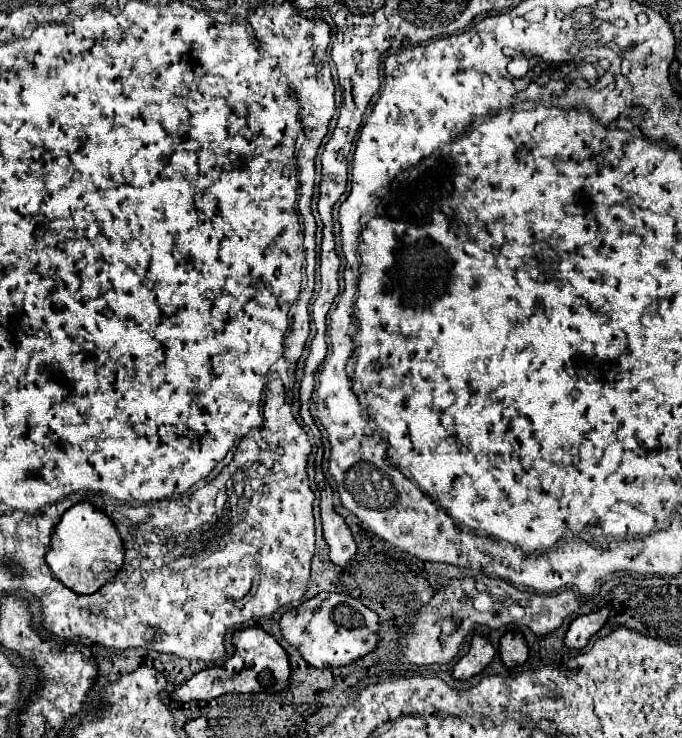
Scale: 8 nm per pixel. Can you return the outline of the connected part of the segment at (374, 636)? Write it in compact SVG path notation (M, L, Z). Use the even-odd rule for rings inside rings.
M318 593L282 615L280 621L284 639L294 645L308 665L316 669L350 665L378 647L380 621L378 615L350 595Z

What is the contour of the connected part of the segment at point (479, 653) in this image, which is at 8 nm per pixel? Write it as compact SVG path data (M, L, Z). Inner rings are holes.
M476 635L476 637L472 639L470 651L454 665L452 677L454 677L456 681L464 681L464 679L470 679L470 677L482 673L484 667L492 663L494 655L496 655L496 651L494 651L494 647L490 645L490 641Z

